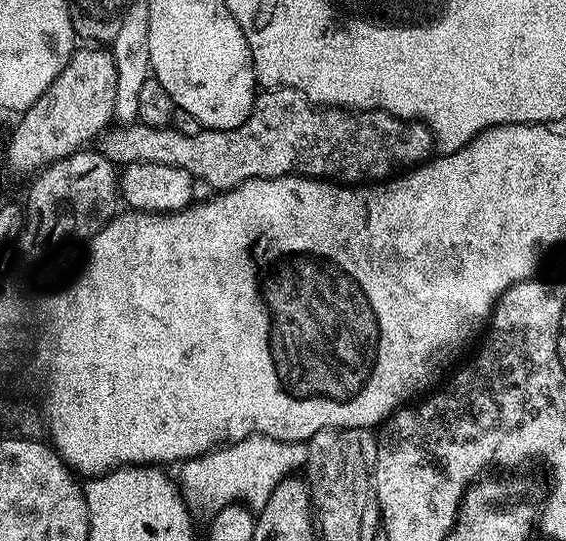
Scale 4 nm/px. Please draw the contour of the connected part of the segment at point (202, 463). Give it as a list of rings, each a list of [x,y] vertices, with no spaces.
[[[248,436],[245,440],[217,446],[203,456],[183,461],[178,475],[182,495],[193,509],[215,514],[231,504],[241,503],[253,510],[266,506],[274,486],[308,463],[308,445],[298,440],[275,440],[269,436]]]

